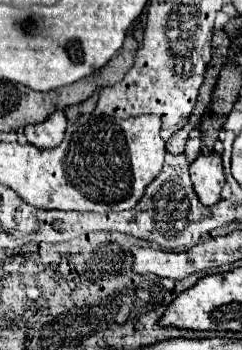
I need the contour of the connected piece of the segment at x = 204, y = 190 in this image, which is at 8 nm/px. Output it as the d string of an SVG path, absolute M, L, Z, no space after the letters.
M217 153L199 155L191 167L191 181L197 197L205 207L215 205L221 199L221 189L225 185L225 173L221 167L221 157Z

